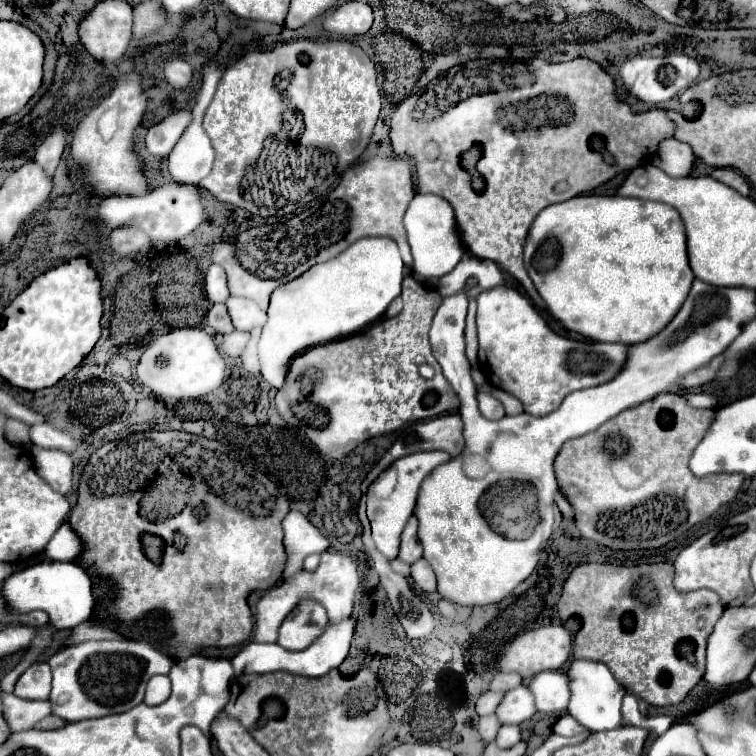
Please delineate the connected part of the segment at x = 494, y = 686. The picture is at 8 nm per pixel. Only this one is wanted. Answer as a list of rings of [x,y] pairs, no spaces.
[[[498,673],[490,681],[492,691],[508,691],[508,689],[512,689],[516,685],[522,685],[522,677],[518,673]]]

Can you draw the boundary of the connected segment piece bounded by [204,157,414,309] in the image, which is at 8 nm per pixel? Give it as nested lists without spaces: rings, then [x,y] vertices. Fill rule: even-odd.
[[[372,157],[364,163],[352,165],[344,173],[340,185],[320,205],[304,207],[300,213],[296,213],[286,221],[242,231],[232,241],[216,239],[208,247],[208,257],[216,265],[210,265],[204,271],[206,297],[212,303],[224,303],[230,295],[248,297],[256,301],[262,309],[266,309],[270,293],[280,283],[296,279],[298,275],[308,271],[308,267],[336,257],[360,237],[378,237],[378,235],[392,237],[402,247],[406,267],[412,269],[410,247],[402,225],[404,211],[412,201],[412,197],[414,197],[412,167],[408,159]]]

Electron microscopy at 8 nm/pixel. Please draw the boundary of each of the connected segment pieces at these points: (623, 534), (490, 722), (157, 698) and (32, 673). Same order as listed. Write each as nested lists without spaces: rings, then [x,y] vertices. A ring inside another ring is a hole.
[[[664,393],[634,409],[622,411],[594,433],[570,439],[558,453],[554,469],[558,487],[574,509],[574,523],[580,535],[606,547],[610,547],[612,537],[616,539],[616,549],[656,549],[680,537],[696,523],[706,521],[720,505],[730,503],[736,497],[744,475],[718,473],[694,477],[688,469],[688,459],[700,443],[700,437],[704,437],[712,417],[714,411],[694,409],[682,397]]]
[[[490,715],[490,717],[482,717],[480,723],[478,723],[478,733],[480,733],[480,737],[482,737],[486,743],[494,741],[498,729],[500,729],[500,723],[496,721],[494,715]]]
[[[154,675],[146,687],[146,705],[160,705],[170,696],[170,679],[166,675]]]
[[[32,663],[18,679],[14,695],[20,699],[48,699],[52,673],[48,663]]]

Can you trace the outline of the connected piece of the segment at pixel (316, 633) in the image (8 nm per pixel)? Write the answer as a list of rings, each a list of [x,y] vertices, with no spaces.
[[[302,601],[292,615],[288,615],[280,627],[278,643],[290,651],[302,651],[324,633],[328,625],[326,611],[316,601]]]

